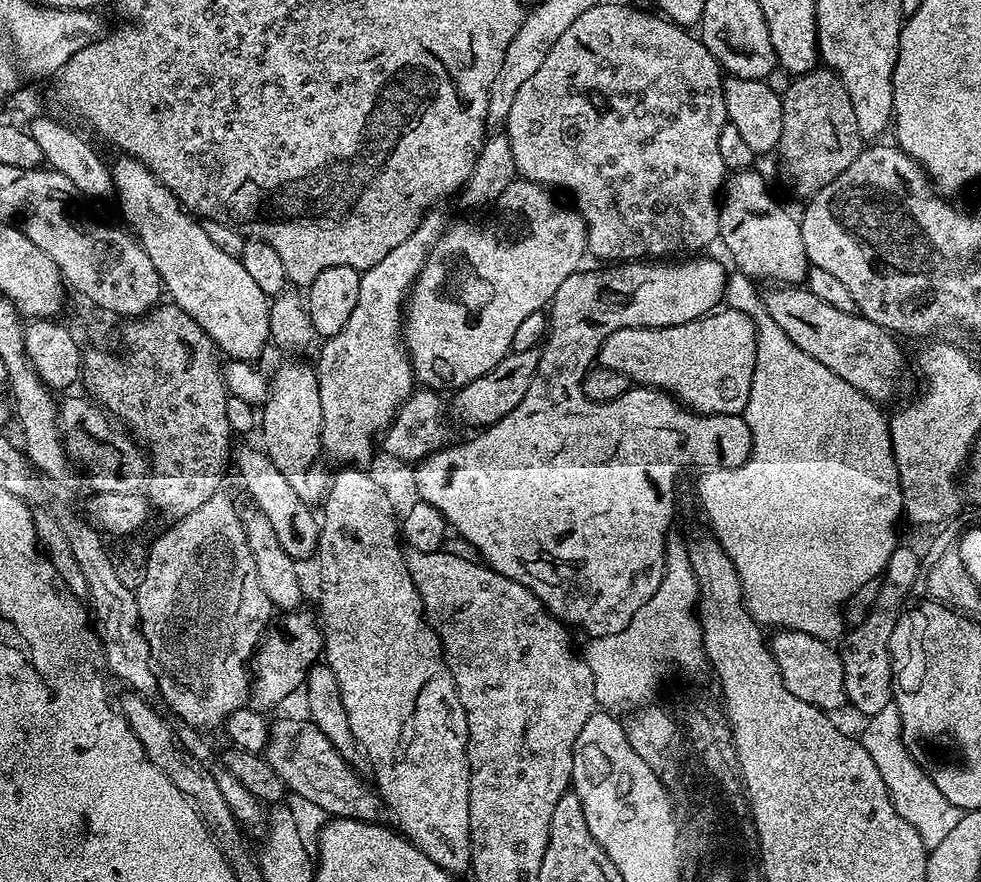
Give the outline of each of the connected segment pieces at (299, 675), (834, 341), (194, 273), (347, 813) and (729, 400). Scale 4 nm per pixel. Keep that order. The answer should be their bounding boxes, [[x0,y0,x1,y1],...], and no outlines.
[[250,610,324,710],[762,286,904,402],[110,158,270,361],[266,718,382,821],[598,307,756,416]]

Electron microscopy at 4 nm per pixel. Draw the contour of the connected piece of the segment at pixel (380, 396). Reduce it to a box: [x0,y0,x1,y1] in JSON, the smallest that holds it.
[314,210,446,466]

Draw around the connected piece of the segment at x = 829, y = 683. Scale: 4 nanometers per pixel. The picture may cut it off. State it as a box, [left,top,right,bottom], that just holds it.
[771,630,848,714]

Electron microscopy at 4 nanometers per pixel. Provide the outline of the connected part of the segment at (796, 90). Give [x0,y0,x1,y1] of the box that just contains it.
[778,66,862,198]

